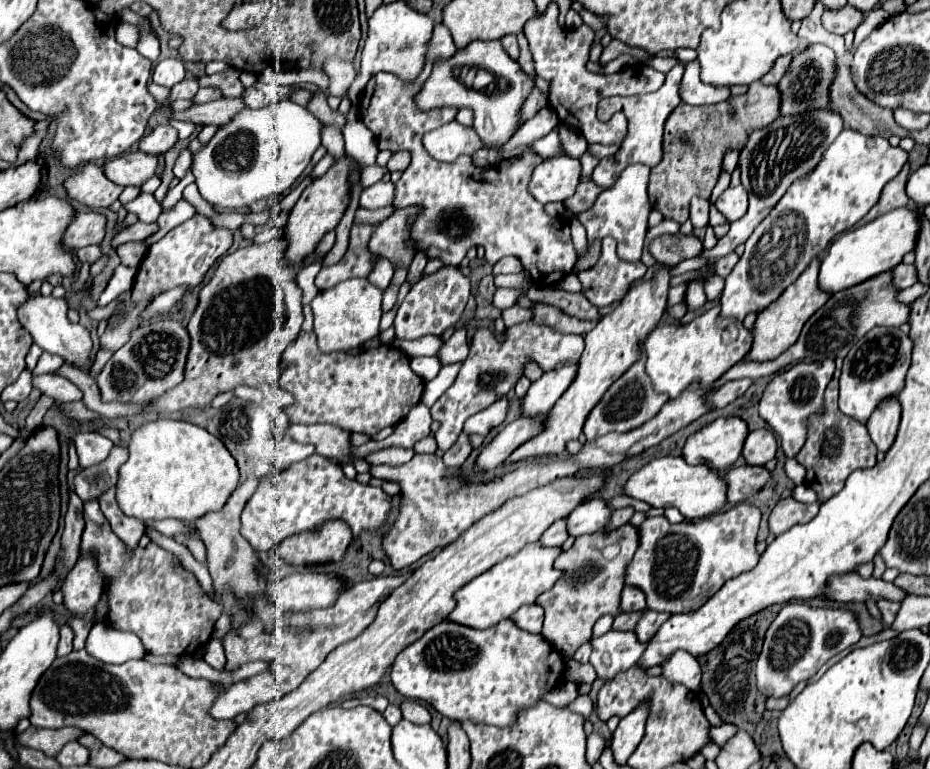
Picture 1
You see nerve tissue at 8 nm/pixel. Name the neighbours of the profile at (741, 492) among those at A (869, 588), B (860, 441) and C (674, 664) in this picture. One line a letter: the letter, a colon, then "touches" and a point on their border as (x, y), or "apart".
A: apart
B: apart
C: apart

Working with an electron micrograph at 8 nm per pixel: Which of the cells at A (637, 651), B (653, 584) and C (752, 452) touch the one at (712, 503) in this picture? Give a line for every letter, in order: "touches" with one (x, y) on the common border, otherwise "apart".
A: apart
B: touches (709, 515)
C: apart

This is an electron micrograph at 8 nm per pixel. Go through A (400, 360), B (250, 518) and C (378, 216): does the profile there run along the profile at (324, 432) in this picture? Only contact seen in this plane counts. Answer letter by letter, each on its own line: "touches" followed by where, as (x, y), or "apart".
A: touches (322, 423)
B: touches (328, 456)
C: apart

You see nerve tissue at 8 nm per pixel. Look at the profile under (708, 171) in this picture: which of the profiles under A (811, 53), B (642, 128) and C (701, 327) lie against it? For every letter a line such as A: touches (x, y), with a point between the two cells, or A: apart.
A: touches (778, 98)
B: touches (662, 135)
C: apart

